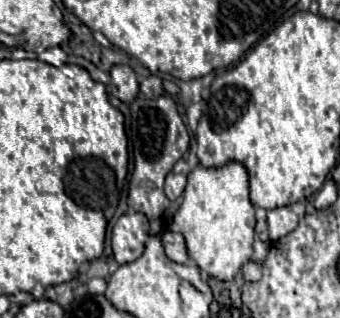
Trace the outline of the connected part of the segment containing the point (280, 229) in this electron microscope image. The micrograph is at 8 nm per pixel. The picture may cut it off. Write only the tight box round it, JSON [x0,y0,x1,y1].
[267,204,301,242]

